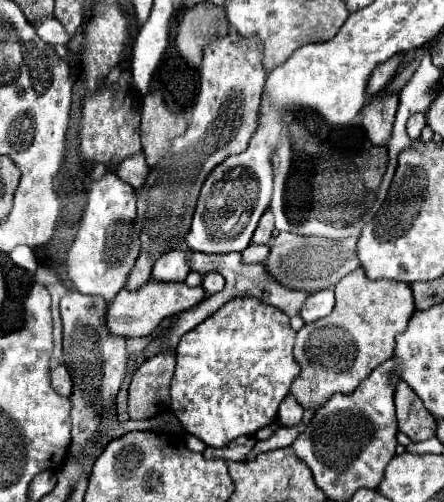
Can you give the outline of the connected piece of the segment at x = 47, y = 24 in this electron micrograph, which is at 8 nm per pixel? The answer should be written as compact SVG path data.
M45 18L39 26L37 26L37 34L43 38L43 42L57 46L57 44L67 44L69 42L69 34L65 32L65 28L61 26L61 22L57 22L55 18Z

